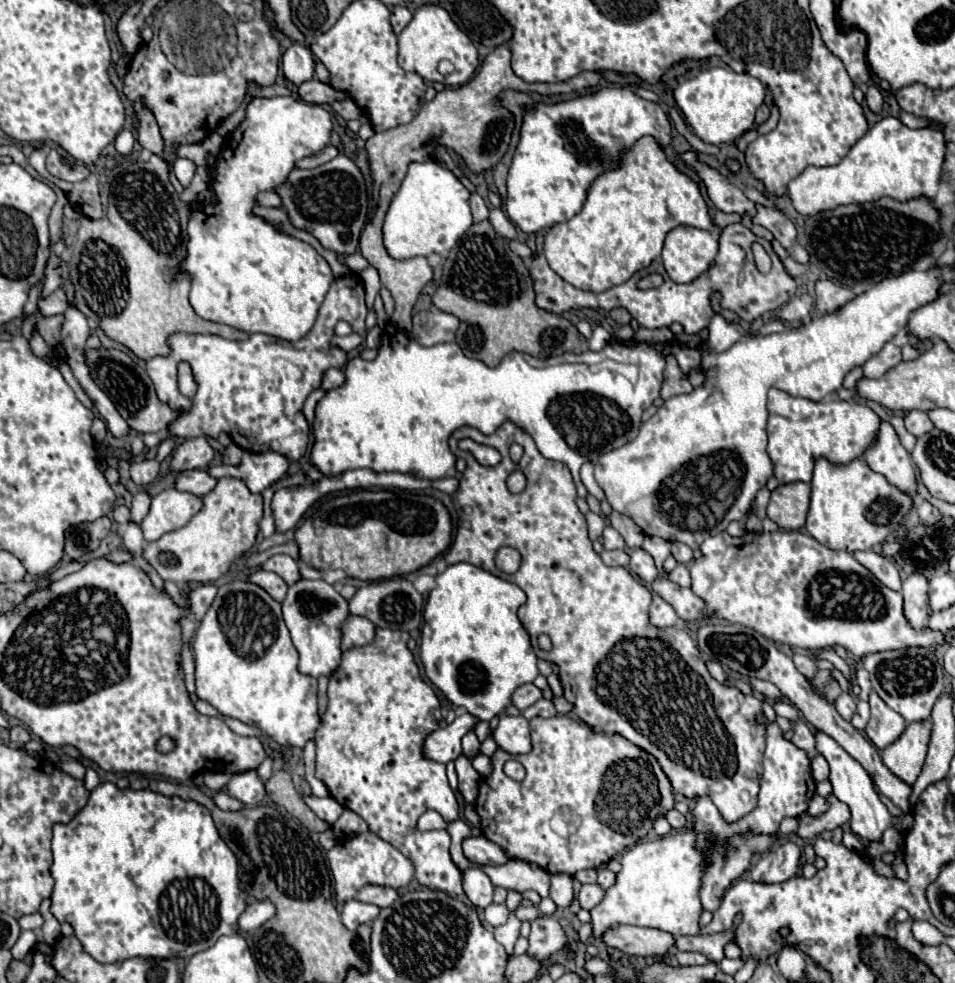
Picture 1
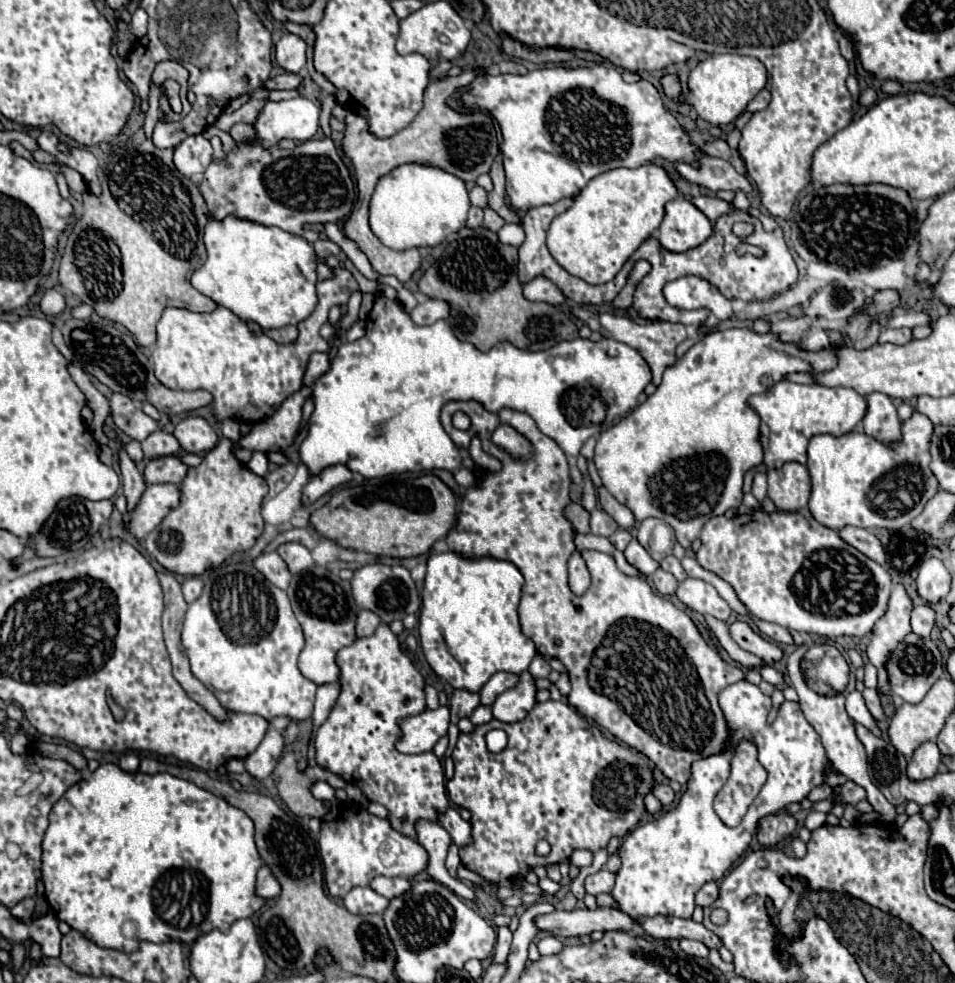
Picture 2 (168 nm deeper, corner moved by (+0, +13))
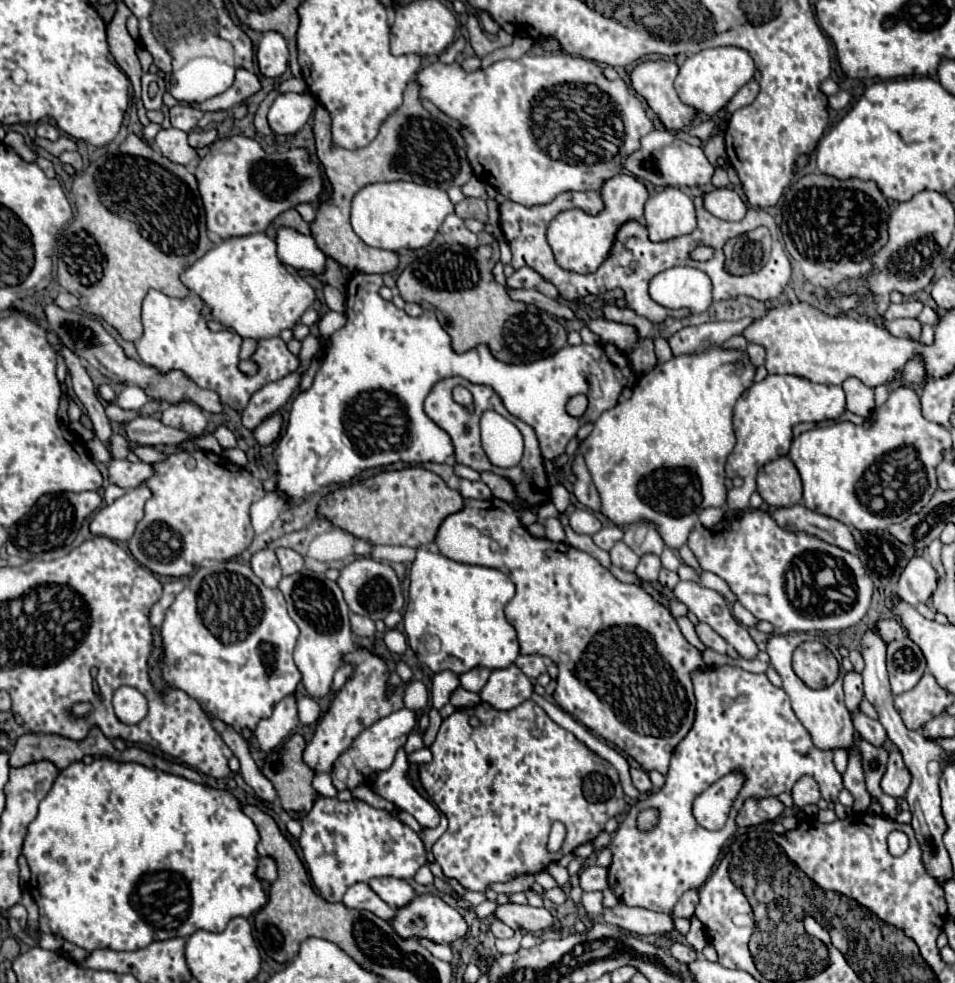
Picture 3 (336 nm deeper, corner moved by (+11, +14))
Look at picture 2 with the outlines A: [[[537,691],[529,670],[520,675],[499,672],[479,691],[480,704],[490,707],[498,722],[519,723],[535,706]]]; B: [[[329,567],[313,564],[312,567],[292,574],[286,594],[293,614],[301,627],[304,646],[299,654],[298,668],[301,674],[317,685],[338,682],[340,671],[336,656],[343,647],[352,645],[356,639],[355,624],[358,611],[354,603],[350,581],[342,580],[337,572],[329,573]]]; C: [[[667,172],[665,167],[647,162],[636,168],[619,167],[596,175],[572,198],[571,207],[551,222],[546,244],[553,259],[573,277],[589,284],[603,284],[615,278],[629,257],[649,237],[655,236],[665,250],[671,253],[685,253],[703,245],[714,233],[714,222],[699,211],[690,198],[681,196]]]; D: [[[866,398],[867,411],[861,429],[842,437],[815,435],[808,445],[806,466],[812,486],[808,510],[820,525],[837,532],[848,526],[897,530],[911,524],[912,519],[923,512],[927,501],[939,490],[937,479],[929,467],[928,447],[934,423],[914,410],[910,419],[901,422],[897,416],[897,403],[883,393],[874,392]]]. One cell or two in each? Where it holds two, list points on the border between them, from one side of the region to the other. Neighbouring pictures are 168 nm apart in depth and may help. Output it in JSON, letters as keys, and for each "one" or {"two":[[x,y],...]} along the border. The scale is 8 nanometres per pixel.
{"A":{"two":[[520,675],[516,685],[511,689],[503,691],[489,706]]},"B":"one","C":{"two":[[680,196],[666,203],[662,220],[655,235]]},"D":{"two":[[902,422],[901,439],[892,445],[872,438],[860,430]]}}

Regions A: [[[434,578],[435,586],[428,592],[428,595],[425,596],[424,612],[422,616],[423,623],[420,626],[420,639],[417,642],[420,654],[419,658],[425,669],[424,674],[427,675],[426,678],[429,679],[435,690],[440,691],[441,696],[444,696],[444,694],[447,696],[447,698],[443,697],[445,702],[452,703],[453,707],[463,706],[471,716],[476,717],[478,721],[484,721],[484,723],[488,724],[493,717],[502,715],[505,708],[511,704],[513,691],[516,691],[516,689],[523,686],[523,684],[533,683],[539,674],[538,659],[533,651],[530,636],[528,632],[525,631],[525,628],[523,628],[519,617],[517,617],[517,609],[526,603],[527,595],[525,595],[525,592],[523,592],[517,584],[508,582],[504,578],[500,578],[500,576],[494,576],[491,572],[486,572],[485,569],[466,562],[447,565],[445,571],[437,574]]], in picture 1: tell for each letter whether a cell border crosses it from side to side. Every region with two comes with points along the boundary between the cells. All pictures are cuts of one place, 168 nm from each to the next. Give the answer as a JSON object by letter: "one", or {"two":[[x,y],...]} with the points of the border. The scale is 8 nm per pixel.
{"A":"one"}

